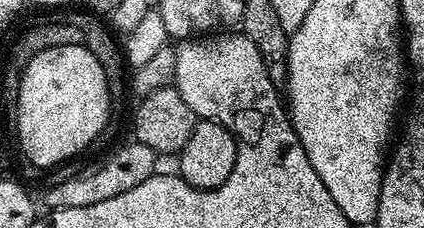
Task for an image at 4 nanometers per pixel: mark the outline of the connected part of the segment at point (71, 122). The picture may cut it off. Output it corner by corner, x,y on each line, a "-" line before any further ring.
61,45
48,47
37,53
26,64
21,79
16,82
18,89
18,141
22,144
22,153
38,169
50,169
77,153
82,153
102,132
110,121
110,88
100,67
100,59
84,47

